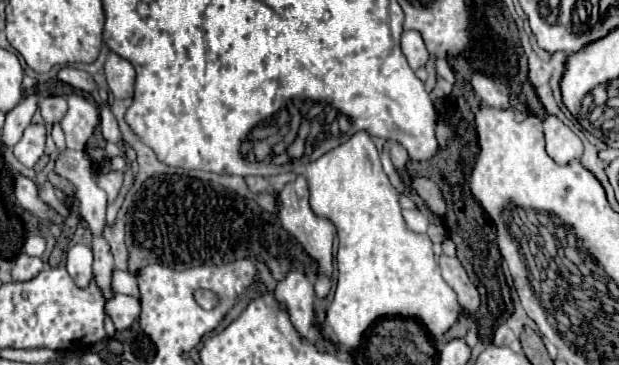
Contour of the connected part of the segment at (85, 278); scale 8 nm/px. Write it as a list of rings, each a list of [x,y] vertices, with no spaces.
[[[77,244],[67,252],[67,272],[73,276],[79,288],[87,288],[87,284],[91,284],[91,278],[93,278],[91,266],[93,266],[91,248]]]

